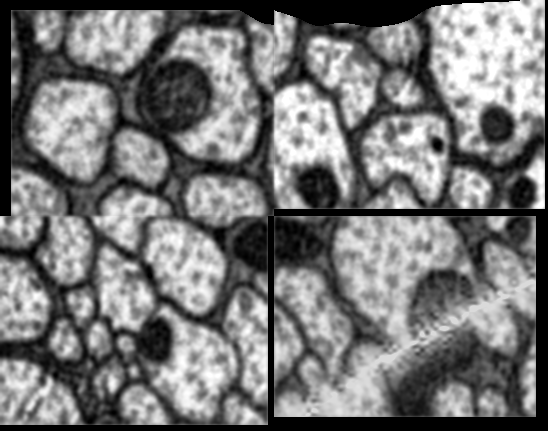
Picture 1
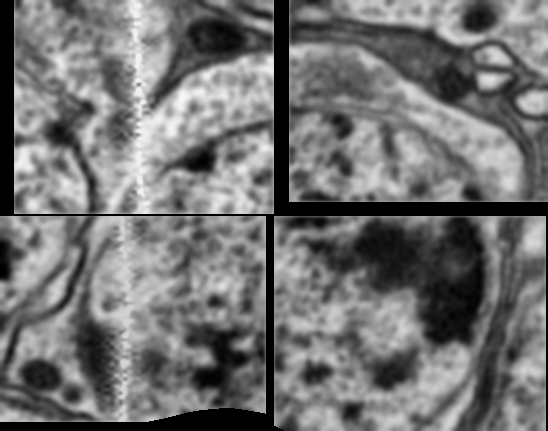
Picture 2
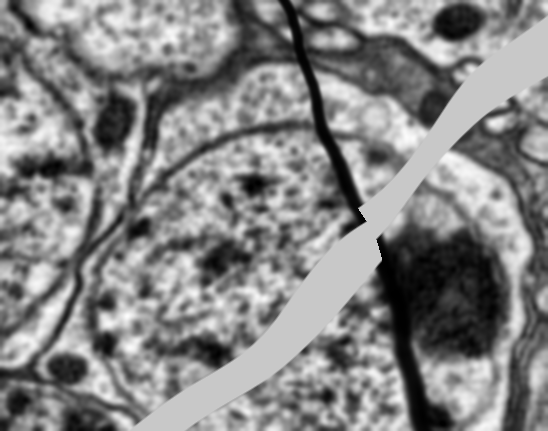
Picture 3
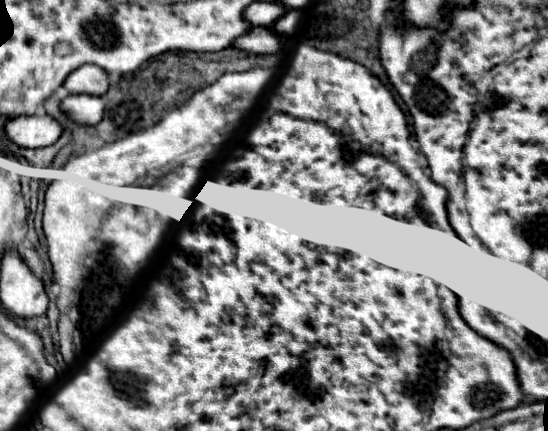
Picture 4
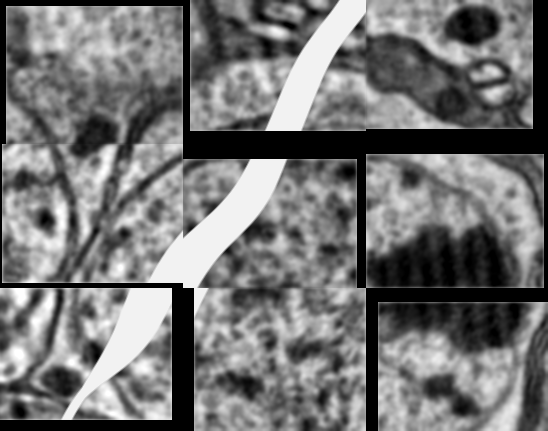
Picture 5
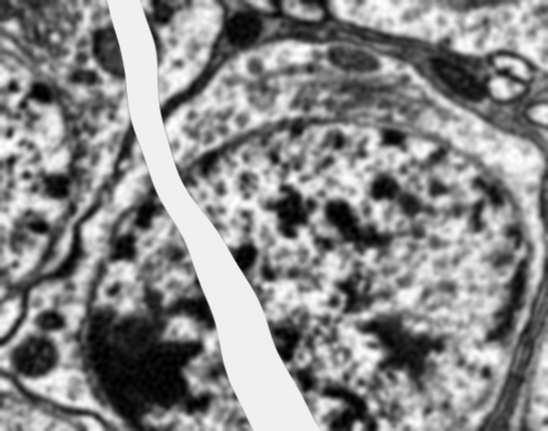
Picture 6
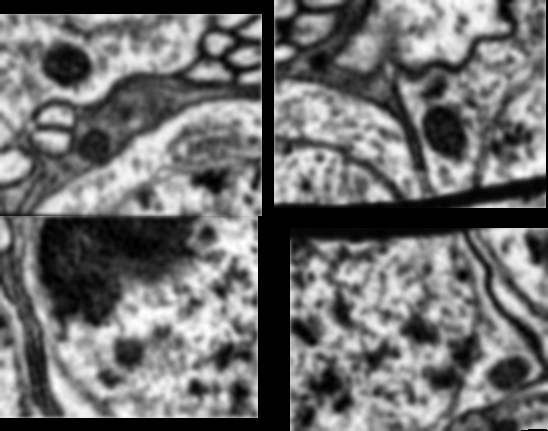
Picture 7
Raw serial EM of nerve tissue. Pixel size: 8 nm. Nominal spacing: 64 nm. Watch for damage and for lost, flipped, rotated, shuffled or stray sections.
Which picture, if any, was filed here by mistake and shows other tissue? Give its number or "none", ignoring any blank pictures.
1

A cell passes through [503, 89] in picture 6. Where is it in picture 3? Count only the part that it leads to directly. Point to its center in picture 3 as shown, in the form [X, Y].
[497, 124]

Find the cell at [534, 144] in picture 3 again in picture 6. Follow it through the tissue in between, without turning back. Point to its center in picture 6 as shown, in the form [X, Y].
[545, 115]

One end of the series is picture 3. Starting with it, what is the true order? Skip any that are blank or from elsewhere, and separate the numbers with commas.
3, 5, 7, 4, 2, 6

